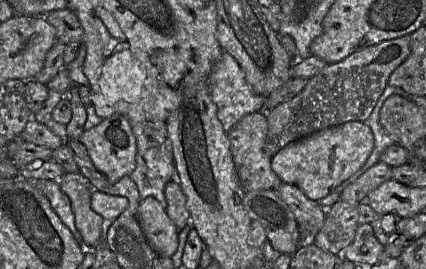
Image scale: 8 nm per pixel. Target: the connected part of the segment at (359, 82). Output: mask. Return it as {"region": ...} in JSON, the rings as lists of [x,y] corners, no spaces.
{"region":[[[404,35],[362,48],[339,62],[328,64],[310,78],[296,96],[266,112],[265,153],[272,158],[288,144],[319,130],[349,121],[364,122],[388,84],[389,76],[409,52],[410,35]]]}

